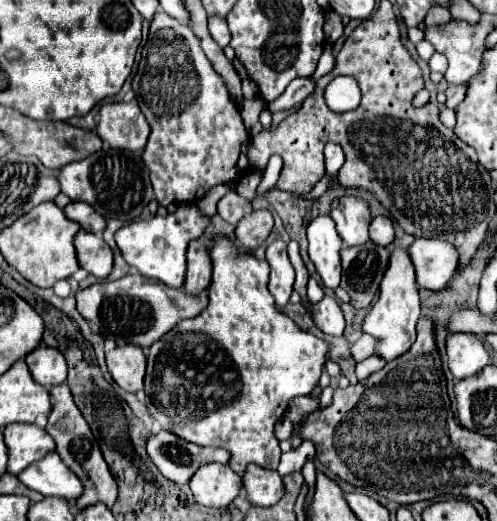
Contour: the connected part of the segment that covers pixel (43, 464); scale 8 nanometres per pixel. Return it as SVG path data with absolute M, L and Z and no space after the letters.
M56 450L48 452L42 460L22 470L18 474L18 480L42 496L58 496L66 500L80 498L80 492L84 490L80 480L68 472L68 466L60 460Z

